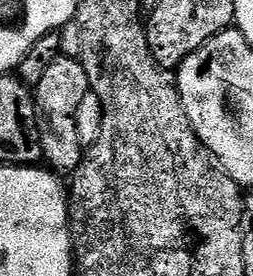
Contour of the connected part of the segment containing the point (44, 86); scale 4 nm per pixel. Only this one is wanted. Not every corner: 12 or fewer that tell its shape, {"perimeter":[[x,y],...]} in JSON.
{"perimeter":[[55,59],[34,84],[43,162],[74,173],[86,147],[78,105],[88,74]]}

